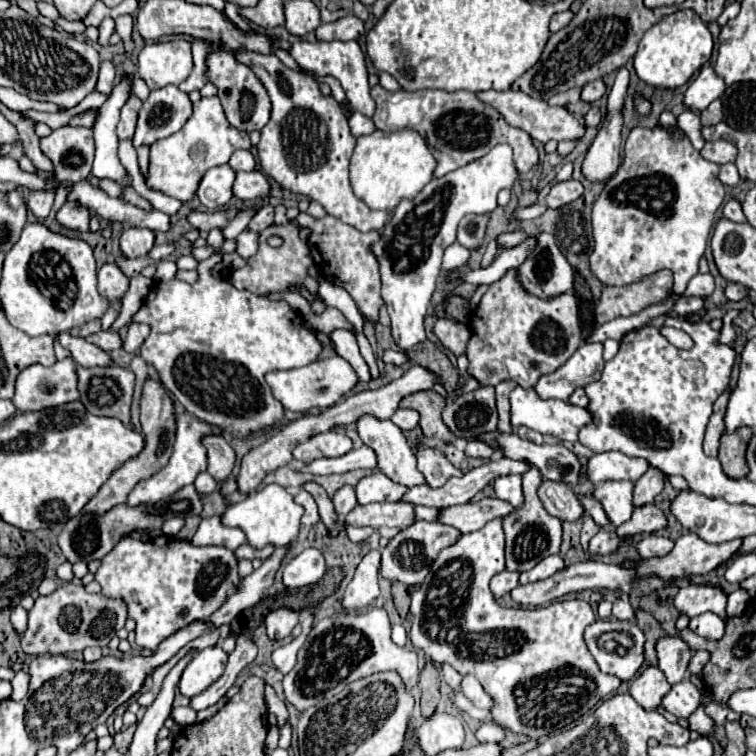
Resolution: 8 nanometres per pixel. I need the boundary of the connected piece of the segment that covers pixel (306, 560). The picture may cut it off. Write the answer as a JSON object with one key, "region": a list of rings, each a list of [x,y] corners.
{"region":[[[304,549],[298,557],[294,557],[282,571],[282,583],[288,589],[304,587],[316,583],[326,571],[324,555],[318,549]]]}

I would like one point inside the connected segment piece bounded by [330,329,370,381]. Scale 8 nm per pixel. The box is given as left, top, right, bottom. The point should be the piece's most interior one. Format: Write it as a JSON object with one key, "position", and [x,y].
{"position":[346,346]}

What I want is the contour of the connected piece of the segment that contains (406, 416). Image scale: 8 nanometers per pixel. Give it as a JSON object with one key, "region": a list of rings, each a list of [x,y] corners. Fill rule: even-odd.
{"region":[[[398,409],[398,411],[394,411],[394,415],[390,417],[400,429],[404,429],[404,431],[410,431],[410,429],[414,429],[414,427],[418,427],[418,421],[420,421],[420,415],[414,411],[414,409]]]}

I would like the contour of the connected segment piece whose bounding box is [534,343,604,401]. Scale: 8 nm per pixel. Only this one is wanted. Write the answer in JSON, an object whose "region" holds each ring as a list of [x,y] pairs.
{"region":[[[584,343],[562,367],[550,375],[542,375],[534,389],[542,399],[566,401],[574,389],[598,381],[602,367],[602,343]]]}

